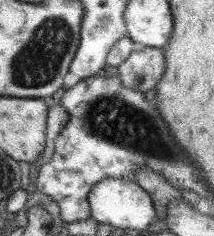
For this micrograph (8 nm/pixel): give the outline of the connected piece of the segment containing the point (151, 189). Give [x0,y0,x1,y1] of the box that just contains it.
[132,166,181,220]

